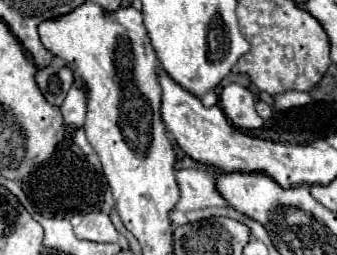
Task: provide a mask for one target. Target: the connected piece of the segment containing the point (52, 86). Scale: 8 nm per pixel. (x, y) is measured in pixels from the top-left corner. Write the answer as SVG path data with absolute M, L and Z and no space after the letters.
M55 58L49 66L37 70L35 80L47 102L53 106L61 106L73 84L73 72Z

